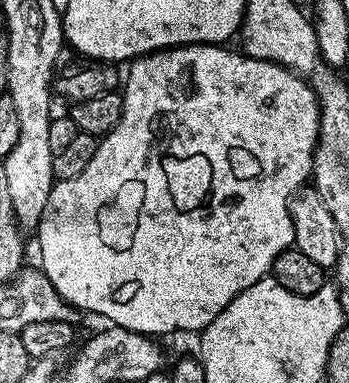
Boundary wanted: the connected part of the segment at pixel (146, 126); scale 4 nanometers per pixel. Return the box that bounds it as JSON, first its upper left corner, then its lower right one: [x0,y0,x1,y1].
[34,44,320,336]

